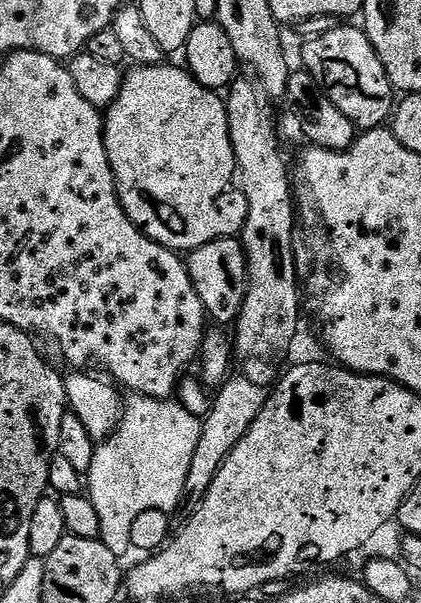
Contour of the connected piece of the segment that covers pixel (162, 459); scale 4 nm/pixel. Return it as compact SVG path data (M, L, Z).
M133 395L124 402L121 422L112 435L98 444L87 474L87 495L99 514L99 539L119 559L131 553L131 526L143 511L172 514L173 509L181 509L201 422L202 418L189 413L176 400Z

